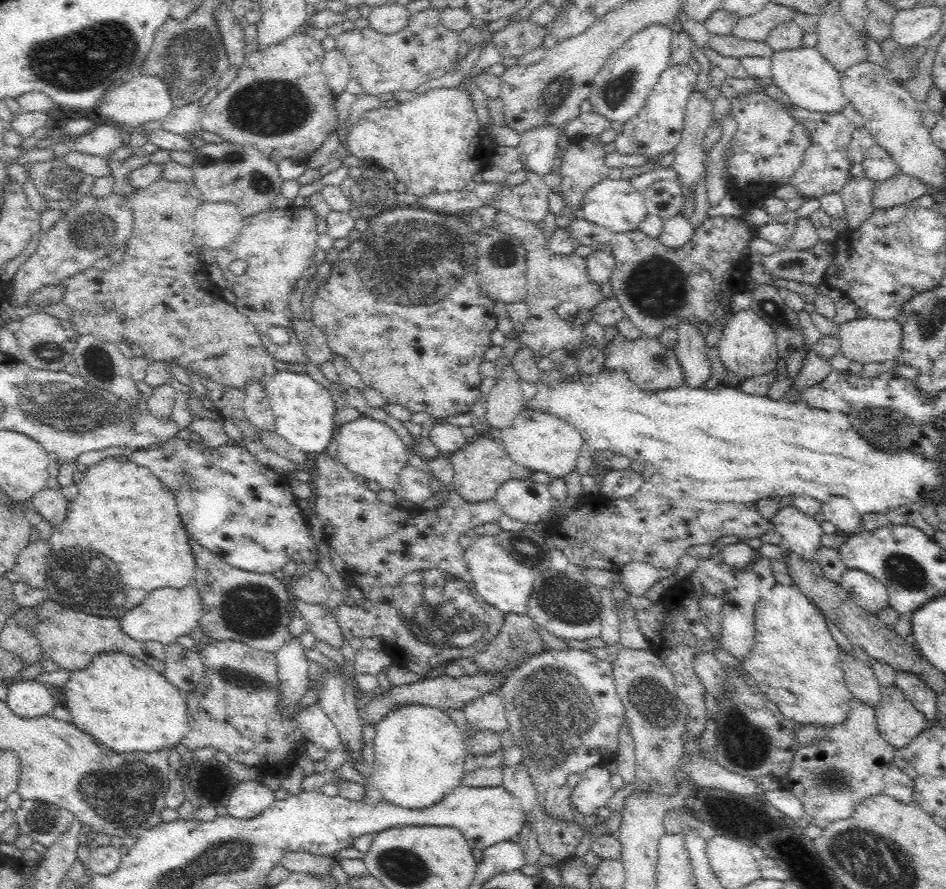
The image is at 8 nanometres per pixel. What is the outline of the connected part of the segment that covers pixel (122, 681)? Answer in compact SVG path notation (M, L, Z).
M120 652L95 654L90 660L88 668L74 672L62 685L63 705L68 709L71 722L82 732L91 734L104 747L108 747L118 754L156 752L175 748L190 730L188 728L186 692L179 690L147 662L129 654Z

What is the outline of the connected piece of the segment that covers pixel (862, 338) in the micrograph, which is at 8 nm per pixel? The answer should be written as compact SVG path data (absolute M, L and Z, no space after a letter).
M868 315L839 325L839 352L850 362L886 362L896 360L902 331L896 319L878 320Z

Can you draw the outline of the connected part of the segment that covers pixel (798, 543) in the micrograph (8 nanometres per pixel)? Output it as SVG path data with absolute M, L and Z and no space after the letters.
M792 505L780 508L768 522L774 525L775 532L781 536L782 549L790 549L804 560L815 560L824 532L814 518L800 513Z

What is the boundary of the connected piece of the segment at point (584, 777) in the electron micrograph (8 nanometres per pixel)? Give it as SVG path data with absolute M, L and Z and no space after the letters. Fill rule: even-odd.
M596 764L584 770L579 775L579 782L570 796L571 803L584 814L590 816L597 812L598 808L606 806L606 802L614 796L616 789L610 782L611 772L606 764Z

